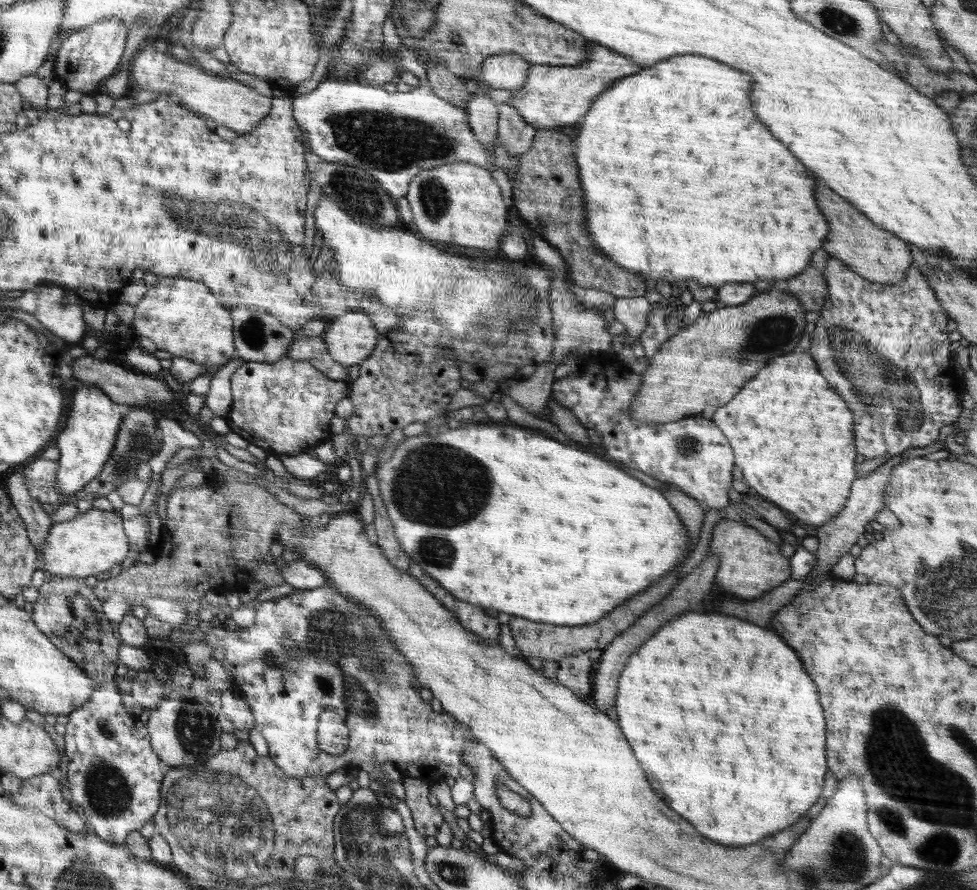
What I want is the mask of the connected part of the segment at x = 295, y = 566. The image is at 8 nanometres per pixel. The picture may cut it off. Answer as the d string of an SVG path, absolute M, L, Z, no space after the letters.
M294 559L284 564L280 572L285 582L295 589L308 590L326 586L326 576L322 570L304 559Z

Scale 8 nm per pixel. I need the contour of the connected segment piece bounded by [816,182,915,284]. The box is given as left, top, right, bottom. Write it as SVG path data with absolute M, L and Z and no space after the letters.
M816 184L816 200L829 224L828 238L823 240L823 248L829 255L846 263L860 276L878 284L895 284L907 276L907 270L915 264L907 242L894 234L876 226L850 201L842 198L826 184Z

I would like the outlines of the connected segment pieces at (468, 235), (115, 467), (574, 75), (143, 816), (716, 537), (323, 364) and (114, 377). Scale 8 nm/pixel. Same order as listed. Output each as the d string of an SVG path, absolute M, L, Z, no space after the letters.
M466 162L435 166L417 174L405 197L413 216L410 228L420 238L498 252L507 232L509 208L490 170Z
M132 408L130 414L124 418L124 422L121 422L114 450L112 450L110 458L106 460L102 472L94 480L90 480L84 488L78 490L75 496L76 502L79 500L92 502L94 499L106 497L110 492L116 491L122 484L136 478L138 465L140 463L148 463L152 457L159 454L159 452L156 452L154 445L160 438L157 420L154 419L153 413L142 408Z
M587 44L587 59L577 65L554 66L533 64L529 68L527 82L512 92L508 106L520 113L535 129L552 129L557 126L577 126L590 110L598 94L605 92L616 80L640 72L642 66L628 60L623 54L612 52L600 44Z
M116 682L99 684L82 706L67 715L64 752L68 757L67 782L72 801L82 808L92 832L112 844L125 844L132 831L140 830L155 817L161 805L160 787L165 767L151 747L146 726L140 726L138 717L124 708Z
M726 518L718 521L712 530L708 554L717 556L719 560L714 582L722 590L749 600L757 599L765 592L788 582L792 576L789 558L782 555L779 546L768 541L764 535L742 521L737 522Z
M297 336L289 346L287 356L292 360L306 361L312 364L318 364L322 372L334 372L336 364L332 362L332 357L328 356L328 349L325 340L312 336Z
M93 356L76 358L72 362L72 374L72 378L78 379L80 383L88 383L101 388L108 396L118 401L118 404L158 406L158 404L168 404L173 399L173 393L166 383L162 383L149 374L139 375L127 371L112 360L97 359Z

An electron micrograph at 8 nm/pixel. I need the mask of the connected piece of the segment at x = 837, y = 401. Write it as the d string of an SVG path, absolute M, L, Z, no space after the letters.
M797 349L772 360L762 368L728 404L716 409L712 422L723 432L734 450L735 467L744 474L760 496L772 500L788 510L795 521L819 527L840 514L846 506L850 486L856 477L856 450L854 450L854 418L846 402L830 390L828 382L816 370L816 362L808 350Z

